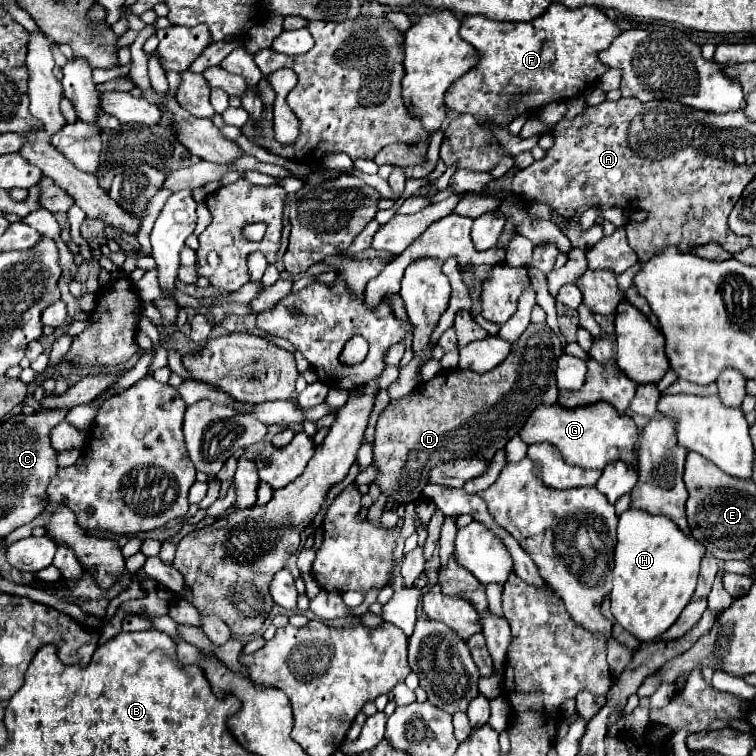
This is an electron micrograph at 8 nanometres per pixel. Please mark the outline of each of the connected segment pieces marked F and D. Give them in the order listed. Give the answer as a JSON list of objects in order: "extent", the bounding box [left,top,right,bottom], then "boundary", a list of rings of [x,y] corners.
[{"extent":[446,3,622,127],"boundary":[[[552,3],[544,15],[528,23],[500,23],[486,19],[482,15],[468,15],[460,23],[460,37],[478,51],[480,59],[468,73],[456,79],[454,85],[446,91],[446,105],[458,113],[474,115],[478,123],[484,127],[488,127],[486,125],[488,121],[494,121],[498,125],[508,125],[514,119],[514,115],[508,111],[506,105],[514,93],[530,93],[526,95],[528,99],[518,109],[518,113],[524,113],[526,109],[540,109],[550,101],[570,99],[592,87],[594,81],[606,71],[606,67],[596,57],[598,51],[606,49],[620,33],[622,31],[598,7],[568,9],[562,3]]]},{"extent":[374,323,562,503],"boundary":[[[530,323],[528,329],[512,345],[510,355],[492,371],[476,375],[470,371],[448,369],[440,371],[434,379],[420,383],[410,395],[390,401],[376,423],[374,435],[374,465],[380,469],[376,483],[388,495],[388,501],[408,503],[422,495],[422,487],[428,481],[428,473],[434,465],[458,457],[484,457],[492,459],[498,449],[502,449],[526,423],[530,413],[538,405],[554,403],[558,399],[558,385],[554,381],[554,365],[562,355],[562,343],[558,335],[546,323]]]}]

